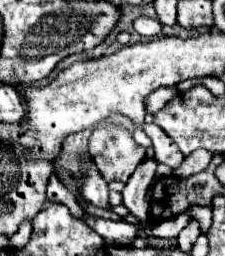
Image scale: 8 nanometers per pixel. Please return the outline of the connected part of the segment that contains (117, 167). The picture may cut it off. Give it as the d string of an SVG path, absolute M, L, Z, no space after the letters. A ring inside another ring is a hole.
M112 123L94 127L88 149L106 181L126 183L146 157L146 149L138 145L122 125Z

